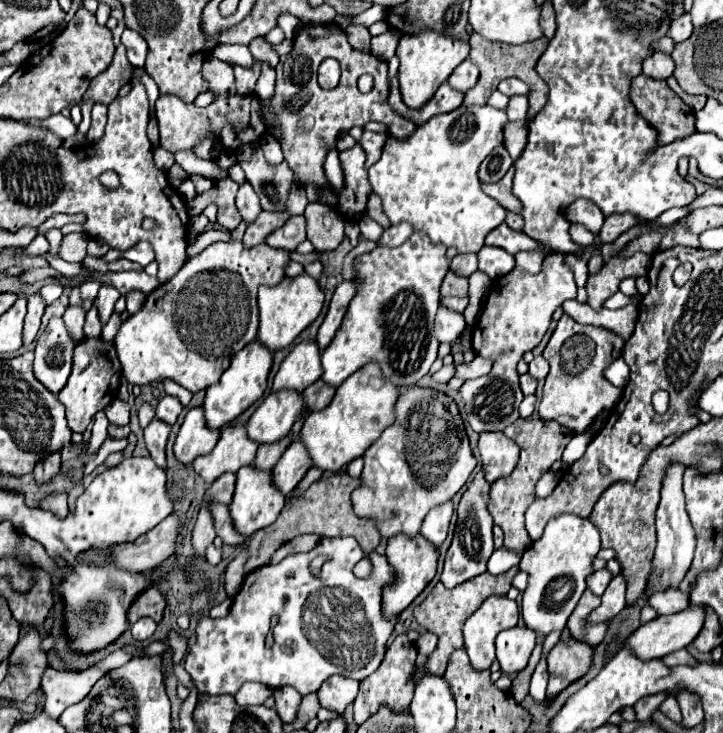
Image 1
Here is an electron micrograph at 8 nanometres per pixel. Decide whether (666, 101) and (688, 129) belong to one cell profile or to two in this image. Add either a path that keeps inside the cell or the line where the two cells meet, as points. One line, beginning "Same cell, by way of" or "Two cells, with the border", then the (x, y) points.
Same cell, by way of (674, 116)

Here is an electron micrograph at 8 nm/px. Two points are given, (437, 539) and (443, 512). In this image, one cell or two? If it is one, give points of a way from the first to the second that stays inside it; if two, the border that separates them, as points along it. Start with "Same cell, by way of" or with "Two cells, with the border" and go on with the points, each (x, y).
Same cell, by way of (435, 536)

